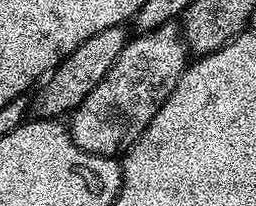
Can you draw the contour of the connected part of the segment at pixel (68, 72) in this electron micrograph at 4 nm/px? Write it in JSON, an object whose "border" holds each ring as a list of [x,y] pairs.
{"border":[[[124,26],[112,27],[95,33],[95,37],[87,37],[87,41],[83,41],[83,45],[79,45],[79,49],[75,49],[75,53],[65,58],[57,66],[57,70],[36,88],[37,96],[32,96],[31,99],[32,110],[42,119],[54,120],[72,113],[85,100],[87,93],[91,93],[91,89],[95,89],[95,85],[99,85],[99,81],[107,77],[107,69],[115,65],[115,57],[123,53],[126,43],[131,38],[130,32],[125,30]]]}

